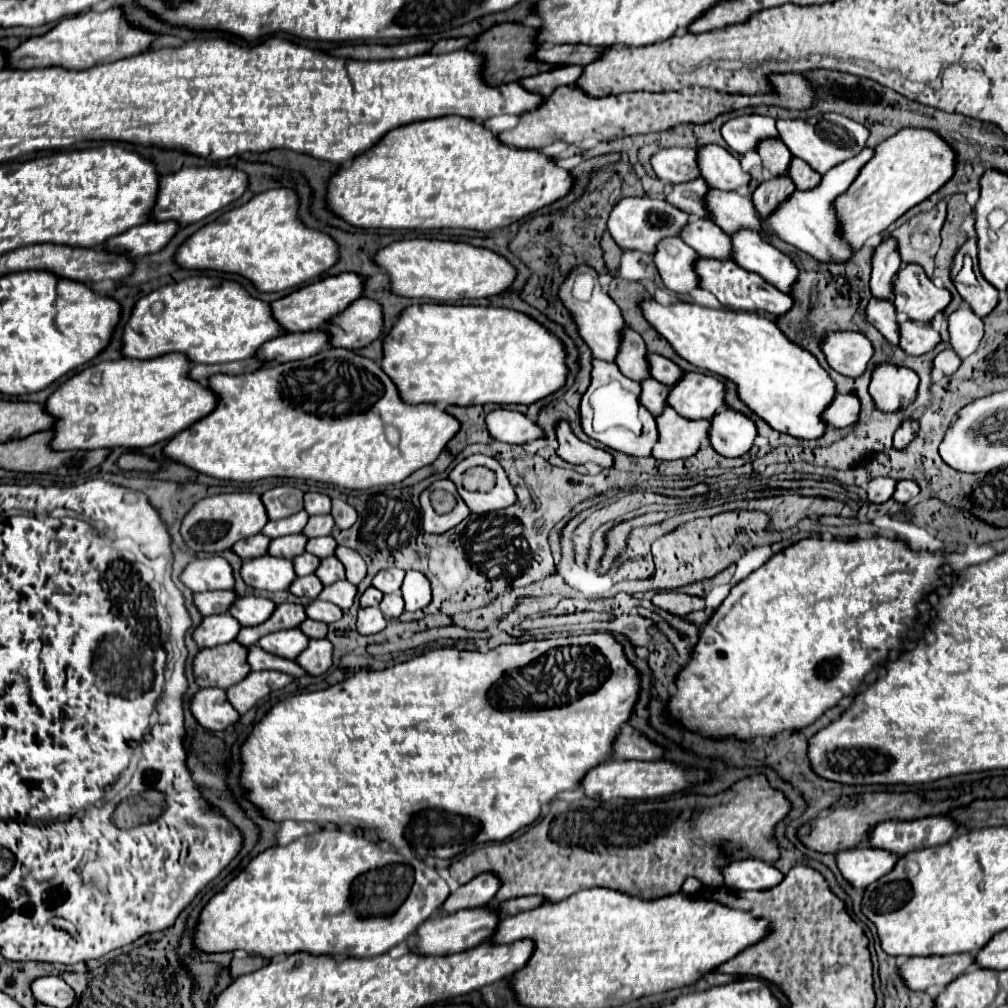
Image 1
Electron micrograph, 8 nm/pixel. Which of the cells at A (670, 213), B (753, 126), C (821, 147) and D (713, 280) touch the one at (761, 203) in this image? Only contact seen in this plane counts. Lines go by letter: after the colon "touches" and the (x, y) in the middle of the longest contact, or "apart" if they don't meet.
A: apart
B: apart
C: apart
D: apart

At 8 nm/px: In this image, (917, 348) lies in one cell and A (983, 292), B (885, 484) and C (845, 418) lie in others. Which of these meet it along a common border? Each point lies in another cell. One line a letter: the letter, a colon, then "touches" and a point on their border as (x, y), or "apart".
A: apart
B: apart
C: apart

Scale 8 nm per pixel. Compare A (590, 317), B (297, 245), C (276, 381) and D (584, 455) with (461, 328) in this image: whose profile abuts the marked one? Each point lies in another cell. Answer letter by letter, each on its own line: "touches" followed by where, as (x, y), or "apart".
A: apart
B: apart
C: touches (398, 392)
D: apart

